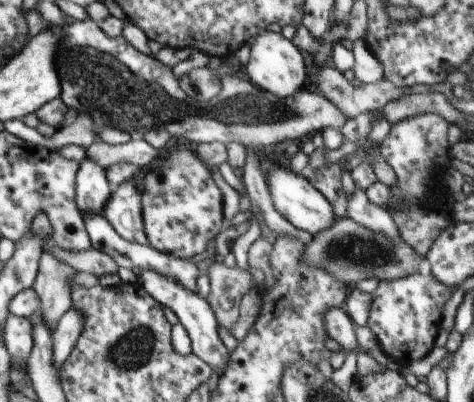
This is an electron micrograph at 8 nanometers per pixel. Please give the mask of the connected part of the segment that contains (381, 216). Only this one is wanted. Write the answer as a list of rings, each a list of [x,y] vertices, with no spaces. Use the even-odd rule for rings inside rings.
[[[356,189],[347,196],[347,217],[373,232],[385,234],[394,241],[402,241],[388,209],[369,203],[362,190]]]

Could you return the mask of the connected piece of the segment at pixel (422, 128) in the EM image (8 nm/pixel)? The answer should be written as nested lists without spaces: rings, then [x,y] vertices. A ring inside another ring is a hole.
[[[417,114],[397,124],[392,124],[390,133],[380,143],[380,153],[384,160],[394,169],[398,184],[390,188],[391,196],[388,204],[396,204],[400,200],[410,200],[419,205],[419,200],[426,196],[427,184],[434,179],[433,162],[436,156],[446,154],[452,157],[450,144],[447,140],[449,123],[439,114]]]

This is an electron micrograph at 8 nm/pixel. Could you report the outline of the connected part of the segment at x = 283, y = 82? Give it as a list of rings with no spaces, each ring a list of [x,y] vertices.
[[[270,30],[262,31],[256,36],[250,48],[250,60],[244,66],[244,76],[250,81],[250,84],[278,98],[293,96],[298,90],[307,87],[306,71],[300,49],[282,34],[276,34]]]

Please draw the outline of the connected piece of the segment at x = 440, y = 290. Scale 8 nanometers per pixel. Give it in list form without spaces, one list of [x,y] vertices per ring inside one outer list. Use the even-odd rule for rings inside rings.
[[[419,272],[399,280],[378,282],[377,288],[371,293],[371,308],[367,326],[372,330],[383,352],[392,361],[395,361],[400,369],[406,368],[412,361],[423,359],[432,351],[436,336],[442,329],[441,312],[444,303],[451,298],[452,294],[452,289],[443,286],[431,274],[424,276]]]

